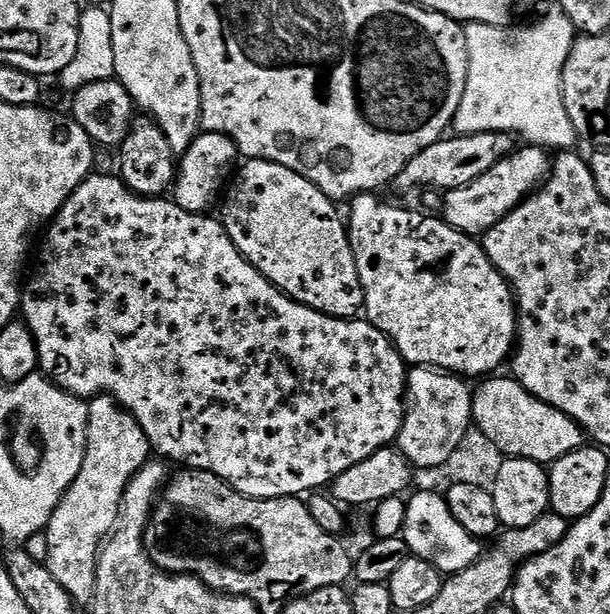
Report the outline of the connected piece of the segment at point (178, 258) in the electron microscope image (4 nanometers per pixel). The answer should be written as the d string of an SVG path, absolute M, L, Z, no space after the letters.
M92 175L84 179L73 191L73 195L63 204L61 211L55 216L54 221L46 226L46 233L47 238L43 241L43 250L39 253L39 266L36 267L35 274L28 281L26 278L25 284L21 289L21 320L27 324L29 331L33 331L33 335L35 336L39 367L43 376L47 380L52 381L57 387L61 387L66 393L71 393L75 397L90 399L100 395L106 395L118 401L124 409L130 411L133 419L137 419L137 423L141 423L141 431L145 431L152 450L160 458L166 459L168 462L176 461L179 467L209 471L221 478L227 485L232 485L236 491L246 497L252 497L253 499L277 499L278 497L299 497L300 495L310 494L312 491L322 490L319 488L322 485L323 488L330 486L331 482L337 479L337 475L341 475L341 471L349 471L349 467L354 467L356 463L361 463L361 459L369 459L369 455L394 446L398 442L399 432L403 426L403 417L407 413L405 402L407 399L407 374L409 372L409 366L401 354L395 349L395 344L384 333L377 331L377 327L373 327L370 321L366 319L330 317L321 311L310 309L301 303L297 303L292 297L281 292L269 279L265 279L261 275L261 271L257 271L257 267L253 267L253 263L249 263L249 259L245 259L245 255L241 255L241 251L237 251L233 239L229 239L229 235L225 231L222 220L215 218L214 221L211 215L207 213L191 214L189 211L183 211L171 199L164 199L163 197L139 197L123 182L123 178L118 175L112 175L112 177Z

